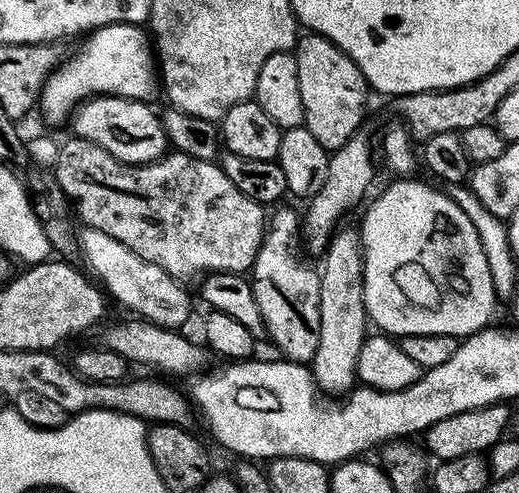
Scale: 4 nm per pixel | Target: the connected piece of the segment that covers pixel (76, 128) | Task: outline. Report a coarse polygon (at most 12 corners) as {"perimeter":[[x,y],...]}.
{"perimeter":[[90,97],[72,132],[128,165],[165,156],[158,110]]}

